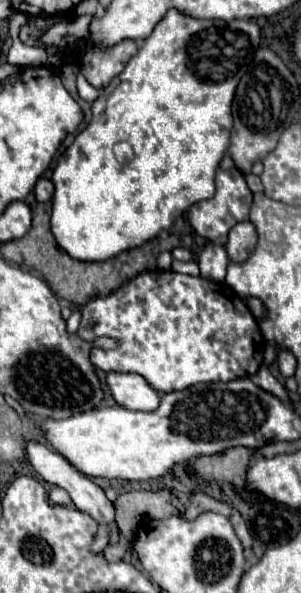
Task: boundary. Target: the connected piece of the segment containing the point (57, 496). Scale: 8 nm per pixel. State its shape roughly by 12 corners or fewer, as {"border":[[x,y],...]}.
{"border":[[61,487],[49,491],[57,505],[71,505],[69,493]]}

